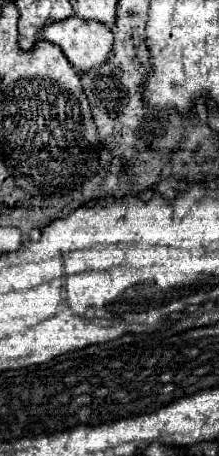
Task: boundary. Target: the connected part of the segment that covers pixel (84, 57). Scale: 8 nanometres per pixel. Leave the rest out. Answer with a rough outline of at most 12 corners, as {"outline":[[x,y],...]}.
{"outline":[[77,16],[45,26],[77,72],[101,68],[113,50],[105,24]]}

